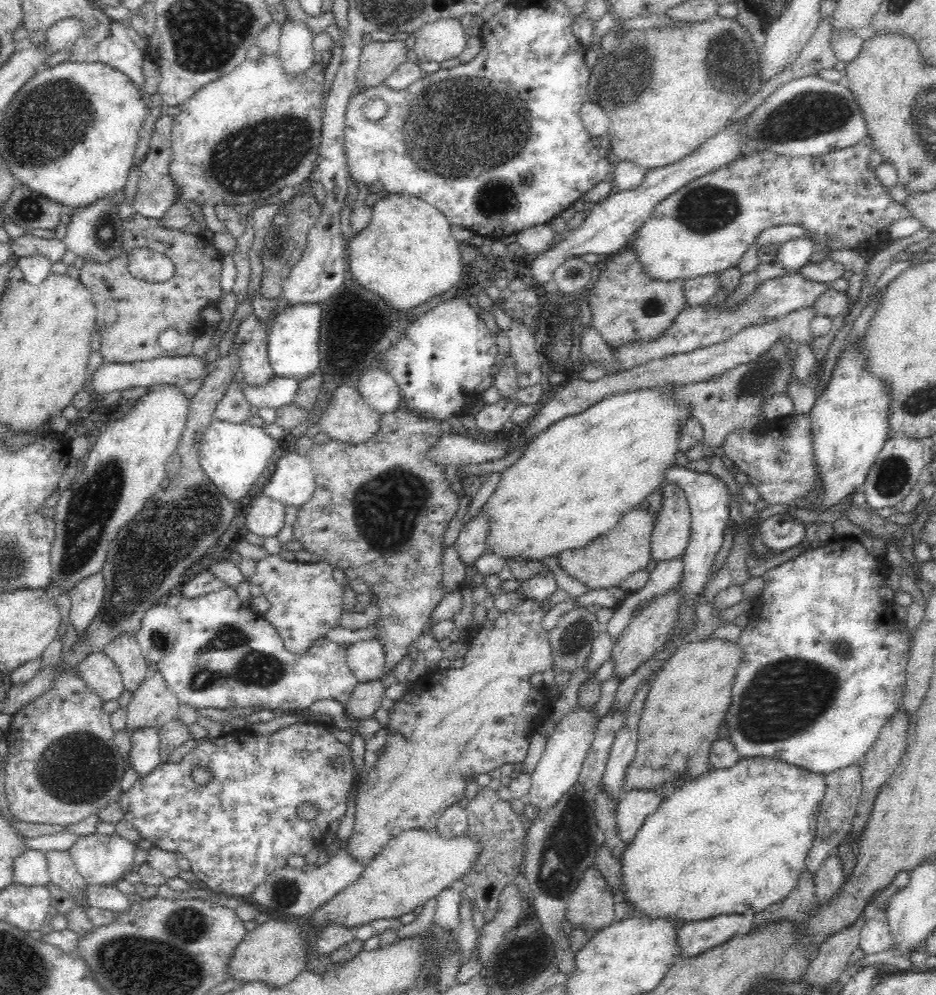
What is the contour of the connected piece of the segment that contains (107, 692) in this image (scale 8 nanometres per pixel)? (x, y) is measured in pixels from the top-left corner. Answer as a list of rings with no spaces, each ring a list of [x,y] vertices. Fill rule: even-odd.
[[[103,652],[88,654],[80,659],[77,672],[89,690],[103,702],[116,700],[124,692],[119,668]]]

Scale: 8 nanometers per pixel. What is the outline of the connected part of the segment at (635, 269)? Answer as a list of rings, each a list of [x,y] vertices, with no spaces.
[[[634,248],[604,257],[602,261],[602,269],[598,280],[587,295],[591,307],[591,322],[589,324],[598,331],[600,337],[604,338],[608,346],[613,349],[632,341],[657,339],[657,336],[669,327],[674,317],[686,306],[684,289],[682,289],[684,279],[660,281],[648,276],[648,273],[642,269],[642,263],[640,263]]]

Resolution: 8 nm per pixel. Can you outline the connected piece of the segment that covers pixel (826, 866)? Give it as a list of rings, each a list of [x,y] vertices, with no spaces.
[[[837,850],[824,859],[814,878],[814,884],[816,884],[816,904],[830,902],[840,892],[844,880],[842,880],[842,862],[838,858]]]

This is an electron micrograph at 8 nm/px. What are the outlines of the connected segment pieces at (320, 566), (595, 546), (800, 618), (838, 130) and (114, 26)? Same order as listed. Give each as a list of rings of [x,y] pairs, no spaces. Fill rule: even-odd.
[[[266,555],[257,562],[255,572],[250,578],[244,576],[239,566],[230,560],[214,562],[209,571],[225,586],[232,588],[243,580],[259,585],[262,595],[271,604],[263,617],[278,631],[286,651],[302,656],[340,624],[340,614],[348,606],[342,584],[332,577],[332,569],[333,566],[324,561],[305,563],[283,560],[279,555]]]
[[[631,509],[604,536],[597,536],[582,548],[562,551],[558,555],[558,563],[568,575],[580,581],[588,590],[617,586],[637,570],[646,568],[651,558],[650,540],[654,525],[655,516],[652,513]]]
[[[840,538],[828,542],[825,546],[808,549],[761,575],[763,591],[756,599],[749,623],[743,628],[737,641],[737,644],[744,649],[744,658],[736,670],[736,678],[732,684],[732,704],[726,712],[730,734],[728,739],[734,743],[740,757],[762,755],[780,759],[805,771],[827,775],[834,770],[861,762],[861,758],[872,748],[881,728],[902,704],[907,683],[905,672],[912,648],[908,631],[905,630],[904,633],[898,631],[896,618],[878,596],[879,588],[885,583],[886,570],[888,570],[887,563],[883,559],[876,558],[858,540]]]
[[[818,74],[803,76],[782,84],[761,105],[738,123],[740,152],[772,151],[782,156],[802,158],[802,156],[822,156],[831,150],[846,148],[856,144],[868,135],[862,109],[846,82],[836,83],[824,80]]]
[[[118,21],[110,24],[110,34],[97,44],[95,59],[123,72],[137,87],[144,89],[142,67],[147,57],[129,38],[123,24]]]

